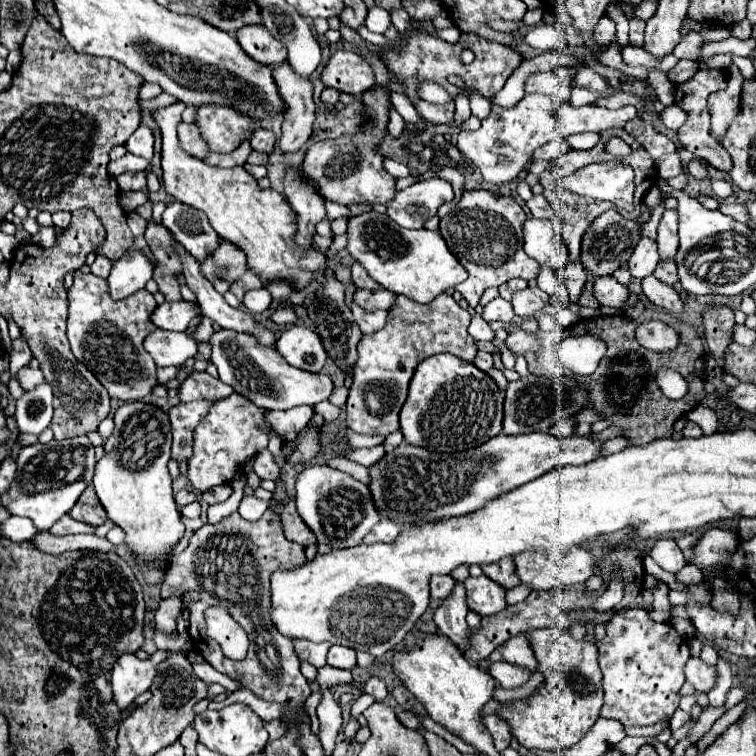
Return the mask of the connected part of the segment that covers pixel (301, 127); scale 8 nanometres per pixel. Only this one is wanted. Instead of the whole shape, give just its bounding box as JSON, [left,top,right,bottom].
[273,65,315,153]

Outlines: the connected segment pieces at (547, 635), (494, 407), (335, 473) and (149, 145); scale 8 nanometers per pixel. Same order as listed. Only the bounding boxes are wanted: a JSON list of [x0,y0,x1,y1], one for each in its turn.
[[497,627,603,751],[401,353,503,453],[297,465,381,549],[125,125,153,161]]

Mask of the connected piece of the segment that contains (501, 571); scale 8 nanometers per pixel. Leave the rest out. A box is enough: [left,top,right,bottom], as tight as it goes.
[481,557,521,589]

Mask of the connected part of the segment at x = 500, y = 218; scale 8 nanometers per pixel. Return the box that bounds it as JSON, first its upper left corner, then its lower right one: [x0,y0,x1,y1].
[439,189,539,307]

